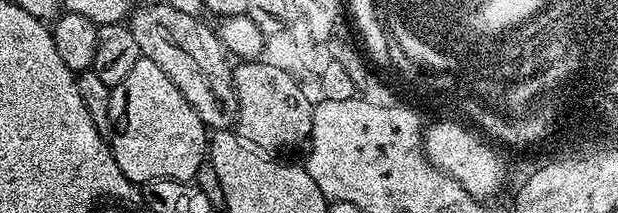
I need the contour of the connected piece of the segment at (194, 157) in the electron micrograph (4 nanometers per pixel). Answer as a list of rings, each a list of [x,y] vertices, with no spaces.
[[[145,58],[134,62],[130,74],[116,84],[108,101],[112,156],[129,182],[143,186],[149,180],[188,182],[195,177],[205,163],[210,132],[161,67]]]

